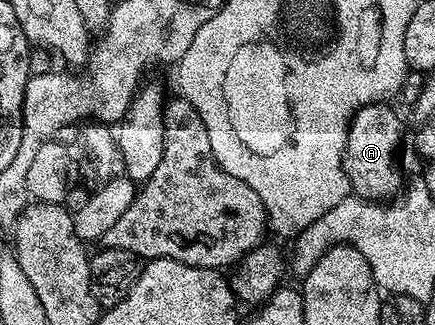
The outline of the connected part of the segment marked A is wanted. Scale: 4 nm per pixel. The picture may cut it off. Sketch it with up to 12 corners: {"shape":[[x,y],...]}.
{"shape":[[373,102],[350,121],[342,167],[359,198],[390,200],[402,122]]}

